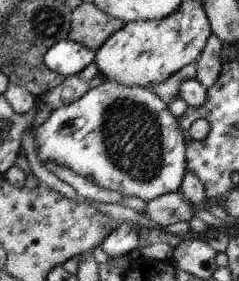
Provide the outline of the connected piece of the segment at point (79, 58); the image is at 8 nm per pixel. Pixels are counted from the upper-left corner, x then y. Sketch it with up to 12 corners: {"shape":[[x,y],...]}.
{"shape":[[66,38],[50,47],[43,59],[50,70],[78,75],[95,53]]}

